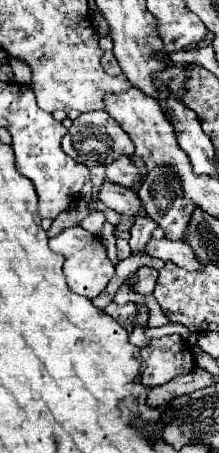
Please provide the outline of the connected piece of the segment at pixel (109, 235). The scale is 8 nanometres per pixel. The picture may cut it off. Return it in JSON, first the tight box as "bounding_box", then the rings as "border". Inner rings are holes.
{"bounding_box":[101,221,119,266],"border":[[[106,221],[103,225],[101,234],[101,240],[107,249],[108,258],[114,266],[118,263],[119,259],[117,256],[116,238],[114,236],[115,227]]]}

